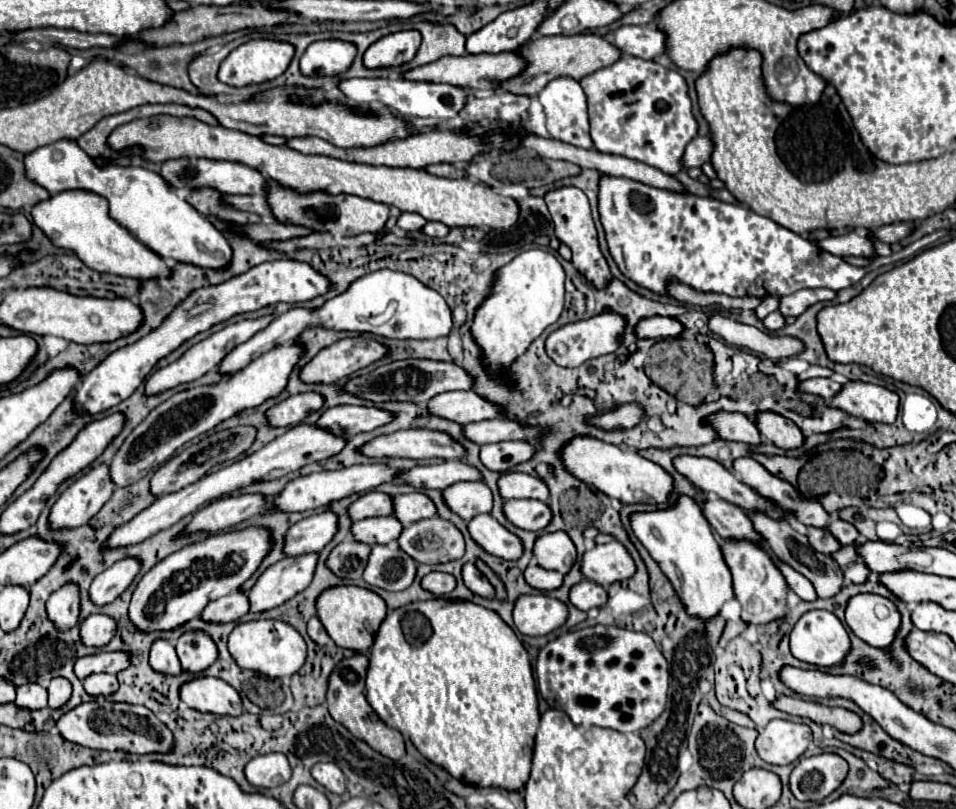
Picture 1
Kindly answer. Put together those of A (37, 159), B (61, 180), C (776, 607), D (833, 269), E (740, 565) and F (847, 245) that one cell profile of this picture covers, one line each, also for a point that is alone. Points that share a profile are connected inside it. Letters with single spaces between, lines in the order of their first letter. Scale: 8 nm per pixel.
A B
C E
D
F

